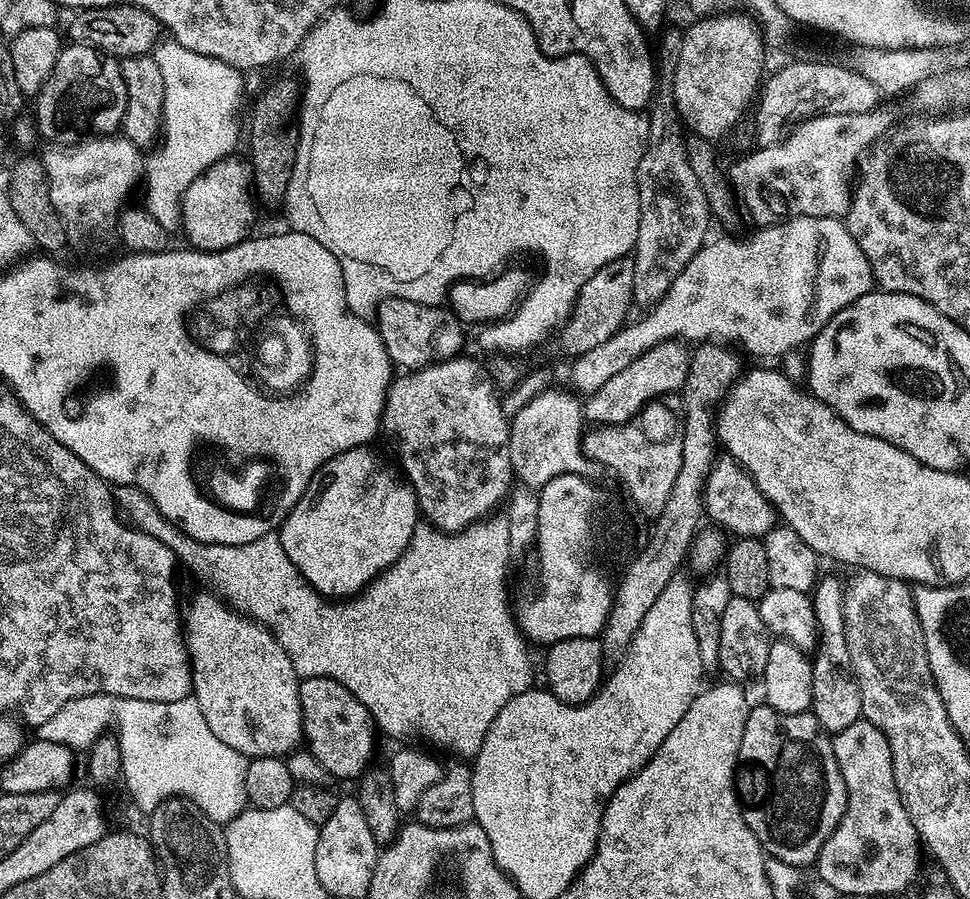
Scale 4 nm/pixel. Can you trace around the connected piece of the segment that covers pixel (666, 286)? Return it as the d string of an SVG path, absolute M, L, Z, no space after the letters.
M678 27L668 31L658 44L658 77L656 95L646 112L648 121L648 145L642 158L638 162L636 171L636 189L640 203L640 217L638 218L638 238L634 255L636 255L636 269L630 272L630 287L633 301L641 304L644 310L651 309L670 290L674 278L682 274L682 270L694 258L699 248L704 247L709 239L708 223L713 223L714 217L706 202L706 194L694 174L694 166L690 166L688 146L686 143L686 125L680 119L680 112L676 109L676 99L673 96L673 76L677 69L678 57L682 50L683 31Z

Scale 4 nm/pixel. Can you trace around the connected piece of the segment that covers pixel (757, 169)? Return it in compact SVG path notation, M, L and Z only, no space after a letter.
M878 106L874 110L870 110L866 114L826 114L825 116L814 116L811 120L805 120L803 124L797 124L785 135L782 142L771 144L765 148L757 147L756 152L752 152L749 156L744 156L741 160L736 160L732 164L732 169L727 169L726 175L729 185L739 203L742 205L743 211L752 215L753 225L767 226L773 222L783 222L793 216L835 216L837 218L847 217L848 207L852 204L852 189L854 181L858 175L861 160L868 155L873 144L883 140L893 127L894 119L890 113L884 109L884 106Z

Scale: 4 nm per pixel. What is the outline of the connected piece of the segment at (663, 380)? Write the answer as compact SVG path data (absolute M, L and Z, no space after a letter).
M667 340L646 350L642 358L634 358L626 370L614 374L606 386L591 393L583 401L583 415L593 425L607 426L610 424L625 424L627 420L633 420L642 409L660 396L671 396L683 389L688 377L688 362L690 359L689 349L680 340Z

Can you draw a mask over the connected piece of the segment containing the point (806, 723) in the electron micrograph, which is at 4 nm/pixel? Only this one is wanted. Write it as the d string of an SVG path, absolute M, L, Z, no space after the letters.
M763 702L753 703L749 707L746 730L742 730L742 746L738 750L738 758L736 759L736 794L740 797L740 806L744 813L746 826L750 826L754 838L758 838L758 842L764 847L765 853L768 856L778 858L782 862L790 862L798 869L803 869L804 864L808 864L808 866L815 865L826 838L830 838L830 834L838 826L842 814L848 808L846 782L842 782L842 770L838 770L838 762L834 758L832 736L824 731L824 727L820 725L818 718L813 716L811 711L799 712L798 714L782 714Z

